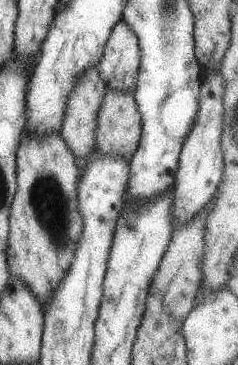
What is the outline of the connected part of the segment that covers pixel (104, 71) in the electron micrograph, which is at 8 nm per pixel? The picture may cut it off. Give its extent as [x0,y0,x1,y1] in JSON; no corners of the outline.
[97,19,139,94]

